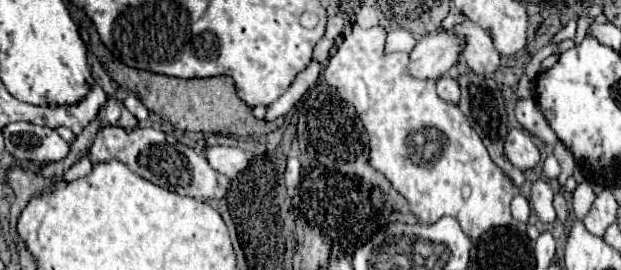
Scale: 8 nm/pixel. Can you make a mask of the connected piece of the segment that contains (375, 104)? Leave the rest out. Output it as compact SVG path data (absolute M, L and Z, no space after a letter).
M354 24L352 30L350 30L350 34L344 34L344 38L342 38L336 54L330 58L330 62L328 62L326 70L324 70L324 80L326 80L332 88L336 88L336 92L340 94L342 100L345 100L345 102L352 104L352 106L356 108L358 118L362 120L362 124L364 124L364 128L366 128L366 132L368 132L368 136L370 136L370 164L372 164L372 168L386 176L386 180L392 184L392 188L394 188L396 192L400 192L400 194L408 200L412 214L414 214L420 222L424 222L424 224L434 224L434 222L440 220L442 216L452 216L452 218L456 218L456 220L460 222L462 230L464 230L470 238L478 238L482 232L486 232L486 230L490 230L490 228L510 226L510 224L512 224L510 202L512 202L512 198L518 194L518 186L514 186L514 182L510 182L510 178L506 178L506 172L500 170L500 168L490 160L484 142L482 142L480 136L474 132L474 128L466 122L466 116L460 112L460 108L454 106L454 104L450 104L450 102L444 102L444 100L436 94L436 82L434 82L434 80L416 80L416 78L412 78L412 76L408 74L408 54L404 54L404 52L384 54L384 42L386 42L386 30L384 30L384 28L374 26L374 28L364 30L364 28L360 28L358 24Z

